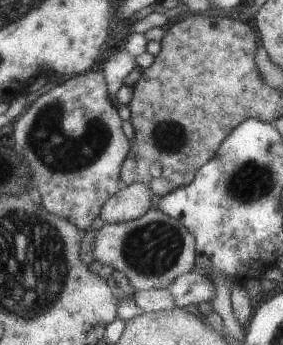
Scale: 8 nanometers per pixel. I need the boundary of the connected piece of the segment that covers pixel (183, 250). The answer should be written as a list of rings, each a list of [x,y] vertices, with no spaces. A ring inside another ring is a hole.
[[[153,209],[137,219],[104,224],[93,241],[93,257],[123,271],[135,290],[165,289],[176,277],[191,272],[195,267],[195,237],[179,219],[169,217],[162,210]]]

